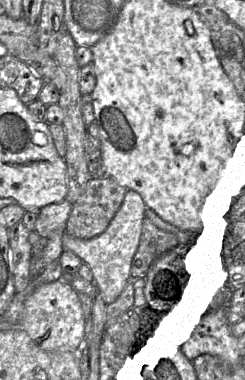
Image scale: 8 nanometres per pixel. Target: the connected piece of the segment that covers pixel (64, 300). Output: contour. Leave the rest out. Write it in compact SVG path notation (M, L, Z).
M60 278L42 284L26 299L20 327L45 351L77 351L85 338L85 324L79 293Z

